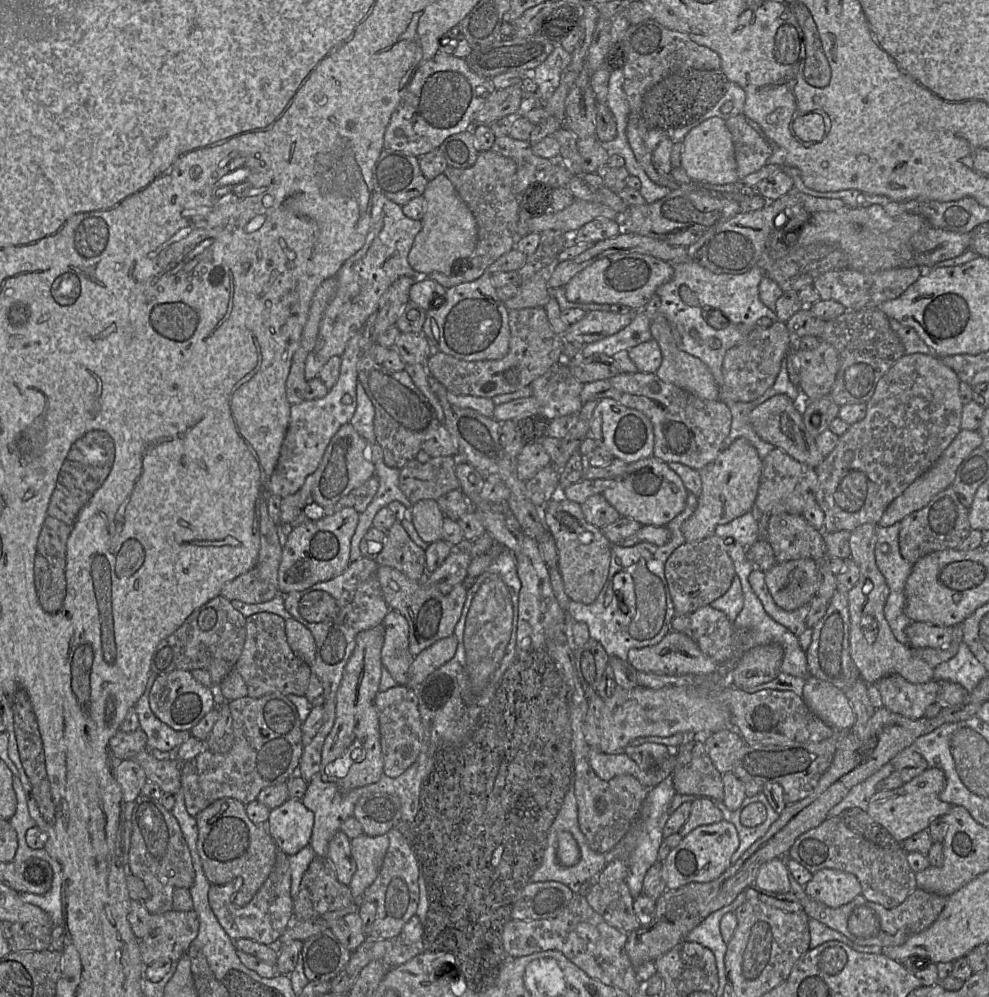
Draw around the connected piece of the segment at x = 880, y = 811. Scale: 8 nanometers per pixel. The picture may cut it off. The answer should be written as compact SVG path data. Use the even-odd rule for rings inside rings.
M927 768L925 771L893 790L878 790L870 799L867 812L898 843L915 833L927 830L936 818L943 817L952 805L939 799L939 793L945 786L944 772L939 768Z

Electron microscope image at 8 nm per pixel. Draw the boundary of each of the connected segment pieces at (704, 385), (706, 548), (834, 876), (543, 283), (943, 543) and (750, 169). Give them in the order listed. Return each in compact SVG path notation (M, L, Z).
M657 293L653 294L650 301L642 309L650 319L650 332L652 338L657 341L662 353L662 362L655 374L663 382L671 383L682 388L697 397L705 400L718 400L719 387L716 384L709 368L697 357L678 348L673 337L671 327L665 316L660 313L661 299Z
M711 535L700 541L685 542L667 559L664 573L676 615L693 613L727 592L736 573L726 546L724 539Z
M821 869L813 873L811 880L804 886L804 891L810 898L831 908L849 903L861 895L861 890L861 884L855 875L833 869Z
M557 258L536 272L530 279L521 283L518 293L506 300L504 305L508 310L545 307L550 299L548 281L558 264Z
M952 487L938 493L924 508L900 522L899 548L902 557L915 564L920 558L937 551L957 549L971 531L968 509L959 501Z
M745 115L728 118L726 126L734 145L734 158L739 178L760 170L772 155L772 148L747 122Z

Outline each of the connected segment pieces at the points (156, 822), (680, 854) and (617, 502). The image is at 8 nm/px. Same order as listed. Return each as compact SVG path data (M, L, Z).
M142 794L135 800L129 848L131 873L142 879L150 897L144 901L150 914L172 910L173 892L192 886L195 878L192 857L177 819L157 799Z
M725 820L721 822L702 825L692 830L682 838L681 842L675 847L662 861L663 879L668 890L675 890L692 882L710 882L717 879L723 872L731 866L731 857L739 847L739 836L736 827Z
M651 456L628 464L626 470L614 479L612 486L602 495L621 517L631 518L642 526L666 526L685 509L688 491L679 475L667 463Z

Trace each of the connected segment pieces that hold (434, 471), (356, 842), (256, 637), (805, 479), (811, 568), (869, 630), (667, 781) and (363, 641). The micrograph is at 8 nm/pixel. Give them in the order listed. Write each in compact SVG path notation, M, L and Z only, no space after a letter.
M456 456L411 460L400 470L399 487L413 505L421 500L437 500L460 488L455 473L459 461Z
M361 835L350 840L352 856L356 862L356 872L349 888L356 900L361 900L365 890L375 881L382 867L383 860L389 847L386 835Z
M259 612L246 618L246 637L242 653L234 668L242 676L251 698L271 693L305 696L308 689L311 666L293 653L286 638L285 620L274 613Z
M775 447L762 460L755 505L762 514L787 512L802 515L804 511L817 504L817 480L817 473L814 468L798 462L782 449Z
M812 559L776 563L764 573L774 602L785 611L794 611L810 604L816 595L817 567Z
M866 523L856 528L850 536L850 558L859 568L859 580L847 593L850 617L850 656L861 678L867 684L876 683L890 674L899 674L914 684L926 683L933 680L934 668L924 660L917 658L909 645L901 644L896 640L885 618L884 608L890 590L876 564L877 529L878 524Z
M668 775L655 787L649 789L641 807L640 835L636 841L636 847L628 856L628 876L625 880L634 899L643 893L643 880L648 869L659 861L658 850L664 839L663 828L670 816L669 808L675 794L672 775Z
M382 624L356 636L354 651L337 690L336 718L323 745L319 775L324 782L335 783L343 792L376 783L384 775L379 718L374 704L384 667L381 657L384 638Z

